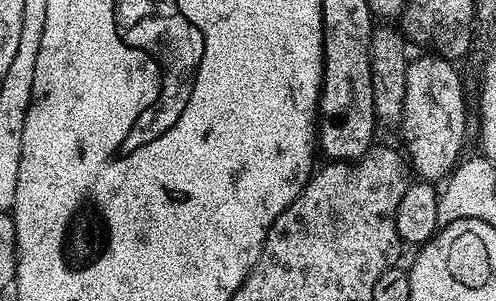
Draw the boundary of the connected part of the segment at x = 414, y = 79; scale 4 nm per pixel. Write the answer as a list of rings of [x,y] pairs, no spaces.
[[[433,55],[418,56],[422,57],[413,58],[408,67],[408,87],[404,91],[400,128],[406,140],[405,152],[413,172],[421,180],[438,183],[458,165],[463,156],[462,144],[466,141],[466,93],[454,70],[453,60]]]

